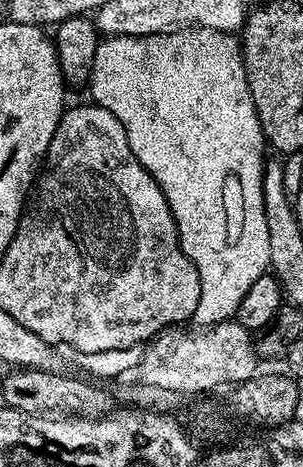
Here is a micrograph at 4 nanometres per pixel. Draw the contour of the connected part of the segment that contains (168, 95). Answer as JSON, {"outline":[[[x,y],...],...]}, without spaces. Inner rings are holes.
{"outline":[[[199,27],[178,29],[174,33],[155,33],[145,37],[105,36],[94,55],[94,71],[86,85],[87,88],[92,88],[91,100],[95,104],[101,105],[106,111],[110,111],[110,115],[114,115],[118,119],[118,123],[122,123],[122,127],[126,131],[126,139],[130,139],[130,151],[134,151],[138,163],[142,163],[142,167],[146,167],[146,171],[150,173],[154,183],[158,183],[158,187],[162,187],[162,195],[166,195],[166,203],[170,207],[170,211],[174,215],[174,223],[178,227],[182,251],[192,260],[200,276],[200,298],[194,318],[195,324],[203,327],[233,320],[242,299],[246,299],[246,291],[250,291],[250,287],[254,287],[256,280],[269,272],[271,263],[270,231],[266,227],[264,192],[262,191],[262,179],[266,164],[266,156],[264,157],[266,138],[256,114],[254,99],[250,95],[241,42],[233,34]]]}

